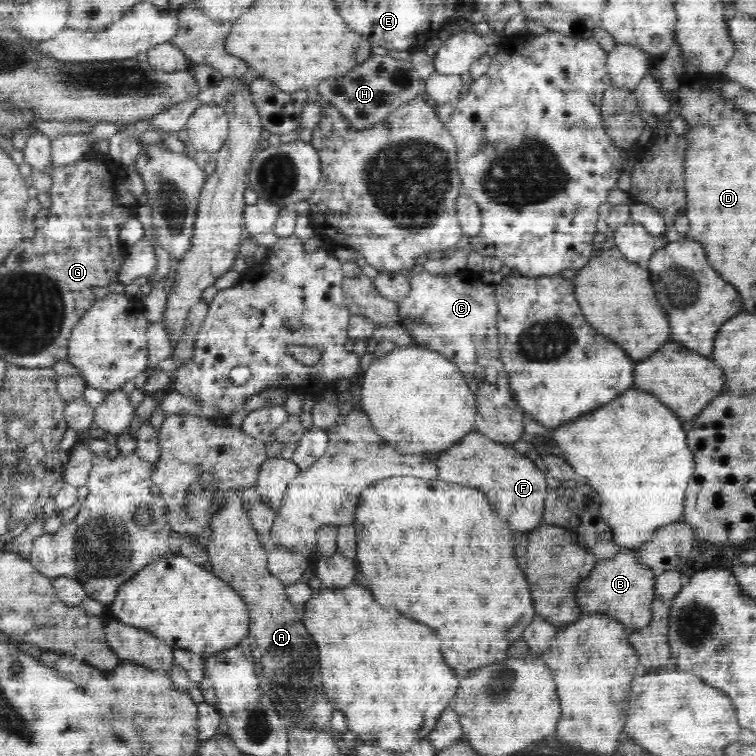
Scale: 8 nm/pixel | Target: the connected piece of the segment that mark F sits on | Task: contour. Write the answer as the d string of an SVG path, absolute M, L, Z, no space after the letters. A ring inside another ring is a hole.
M476 430L472 434L468 434L464 440L456 443L450 450L439 453L436 460L438 469L438 478L444 482L454 482L454 484L468 484L472 488L480 488L490 500L492 508L496 510L496 514L504 520L508 520L506 524L512 530L532 530L532 528L540 527L544 512L545 500L547 497L547 478L545 474L535 465L535 462L523 454L518 453L508 444L496 442L482 433L476 434Z

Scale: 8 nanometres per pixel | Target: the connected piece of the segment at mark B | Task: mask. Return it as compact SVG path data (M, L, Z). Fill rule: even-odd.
M624 550L606 560L596 560L591 573L576 588L576 602L580 614L606 614L626 626L626 630L640 630L652 622L652 602L655 599L656 575L650 567L642 566L638 553Z

